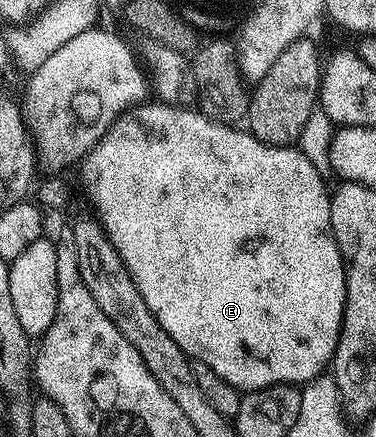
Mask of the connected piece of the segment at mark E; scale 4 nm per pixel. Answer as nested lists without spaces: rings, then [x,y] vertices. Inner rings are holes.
[[[145,100],[125,110],[105,131],[112,142],[104,142],[108,146],[104,166],[116,166],[116,162],[132,158],[120,146],[132,142],[132,130],[140,130],[136,154],[140,154],[140,166],[148,166],[156,158],[156,198],[148,194],[148,186],[136,198],[136,186],[140,186],[136,178],[124,182],[124,178],[116,178],[116,170],[100,170],[104,178],[100,178],[99,221],[138,284],[146,308],[154,312],[154,320],[170,332],[170,340],[189,359],[210,364],[222,380],[241,392],[309,382],[329,369],[346,294],[344,261],[330,228],[332,199],[325,175],[299,149],[267,146],[247,129],[210,120],[199,109],[184,108]],[[152,202],[156,202],[156,218],[152,218]]]

